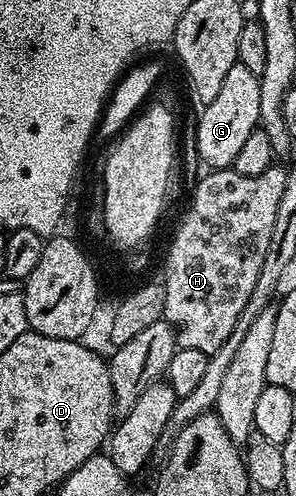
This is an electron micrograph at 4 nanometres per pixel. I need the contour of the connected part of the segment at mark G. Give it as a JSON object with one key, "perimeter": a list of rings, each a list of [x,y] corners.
{"perimeter":[[[238,61],[227,71],[227,77],[219,87],[219,96],[215,96],[215,100],[211,100],[211,104],[207,104],[198,113],[201,115],[197,118],[197,154],[206,162],[206,167],[232,167],[235,156],[239,156],[247,136],[251,136],[251,132],[258,129],[261,120],[260,91],[260,77],[251,72],[251,68],[243,68],[243,64]]]}

